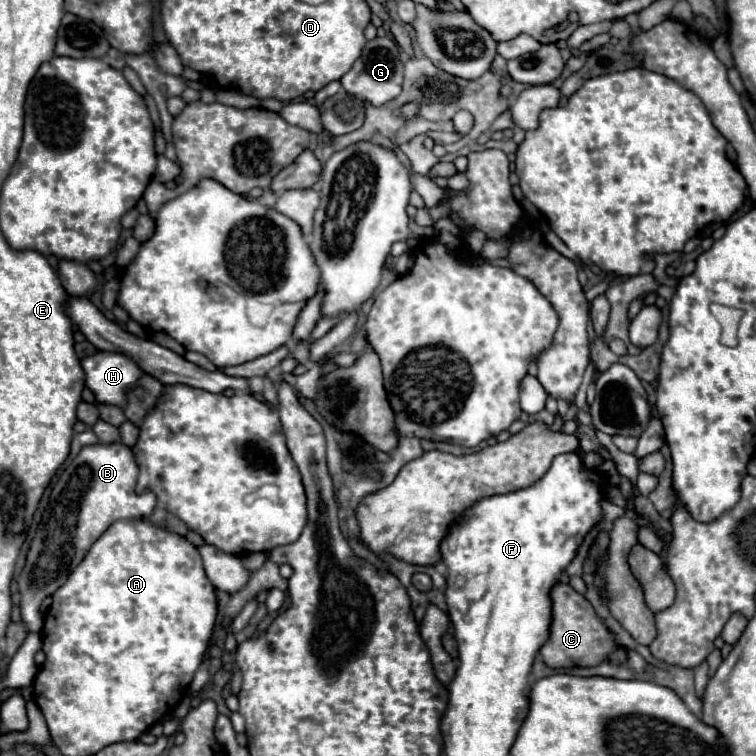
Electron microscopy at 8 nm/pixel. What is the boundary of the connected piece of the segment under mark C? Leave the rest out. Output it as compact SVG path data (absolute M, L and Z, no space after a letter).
M556 582L550 590L552 598L552 622L550 622L550 636L540 648L542 660L550 668L570 668L570 666L596 666L604 660L610 662L624 662L626 652L616 650L614 636L604 628L600 618L594 614L592 606L584 600L582 594L578 594L568 584Z

